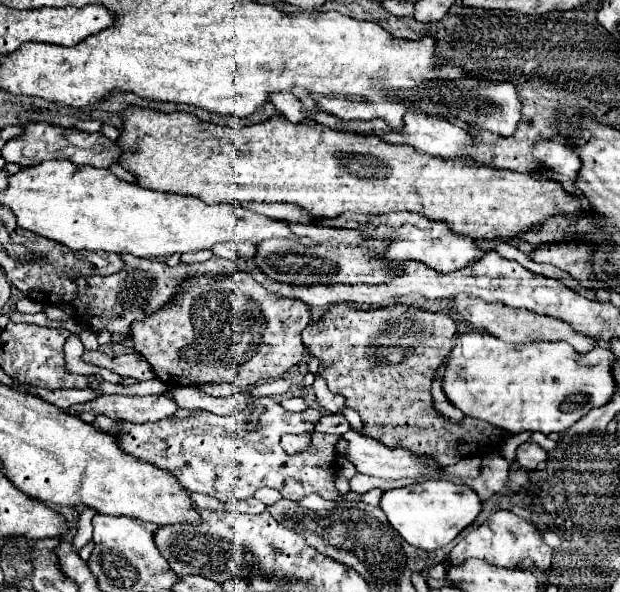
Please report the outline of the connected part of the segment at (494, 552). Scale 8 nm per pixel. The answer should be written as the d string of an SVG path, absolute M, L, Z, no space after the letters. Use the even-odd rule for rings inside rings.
M500 510L494 512L484 524L480 524L478 528L474 528L470 532L470 536L462 538L464 545L456 545L450 552L449 558L453 565L460 565L466 559L476 557L478 560L484 560L492 566L500 566L500 568L516 568L516 564L524 558L530 558L534 562L534 566L540 572L548 572L552 568L552 548L544 542L542 532L528 520L512 514L510 510Z

